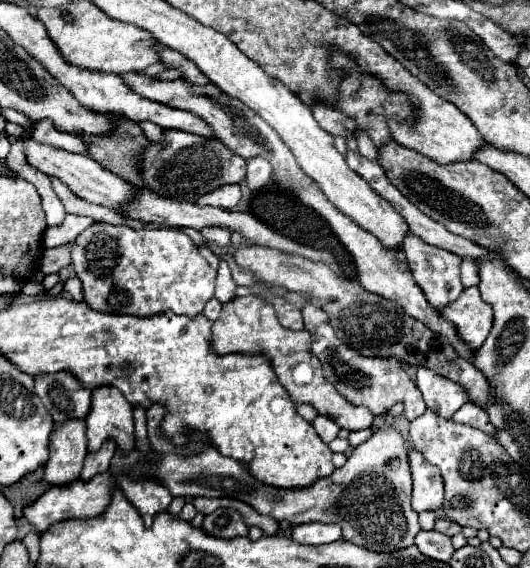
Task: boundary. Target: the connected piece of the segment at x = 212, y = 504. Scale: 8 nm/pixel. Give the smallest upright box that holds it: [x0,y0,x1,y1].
[194,497,218,515]

